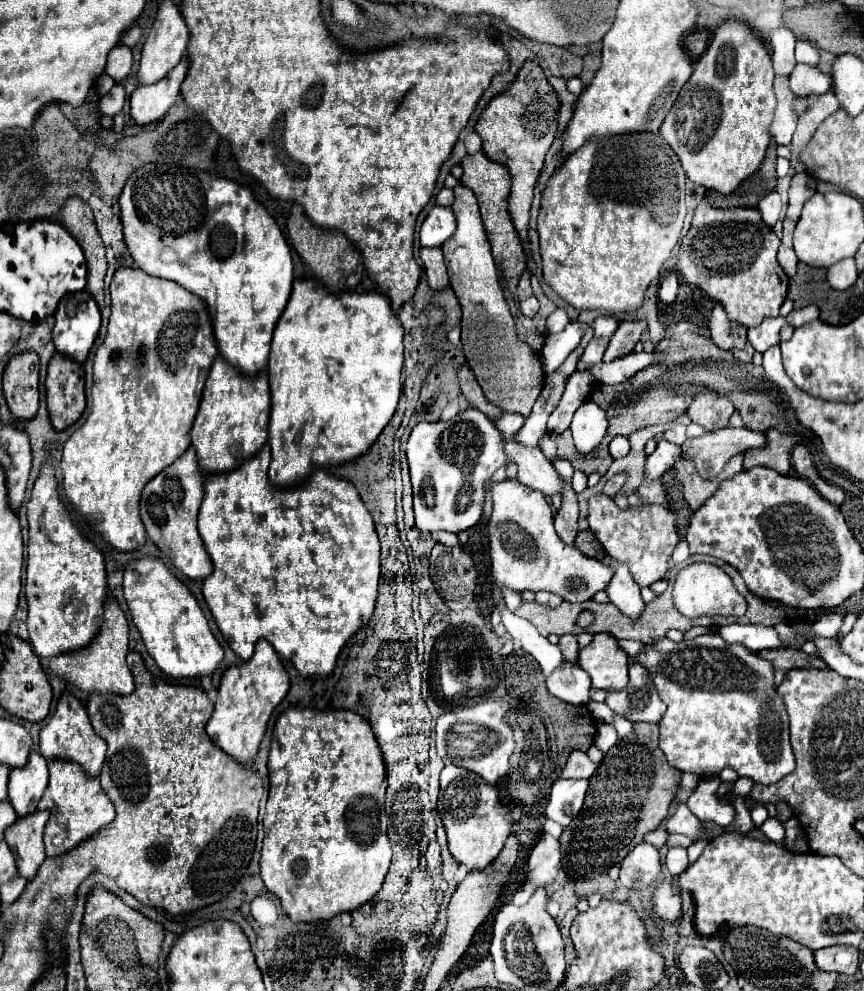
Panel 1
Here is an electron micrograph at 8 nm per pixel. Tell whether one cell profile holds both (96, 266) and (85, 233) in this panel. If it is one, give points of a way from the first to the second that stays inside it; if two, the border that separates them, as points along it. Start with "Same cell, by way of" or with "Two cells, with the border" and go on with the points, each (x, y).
Same cell, by way of (90, 249)

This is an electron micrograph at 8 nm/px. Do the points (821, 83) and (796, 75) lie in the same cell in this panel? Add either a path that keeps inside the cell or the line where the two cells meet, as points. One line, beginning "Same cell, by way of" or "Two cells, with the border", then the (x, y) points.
Same cell, by way of (809, 79)

